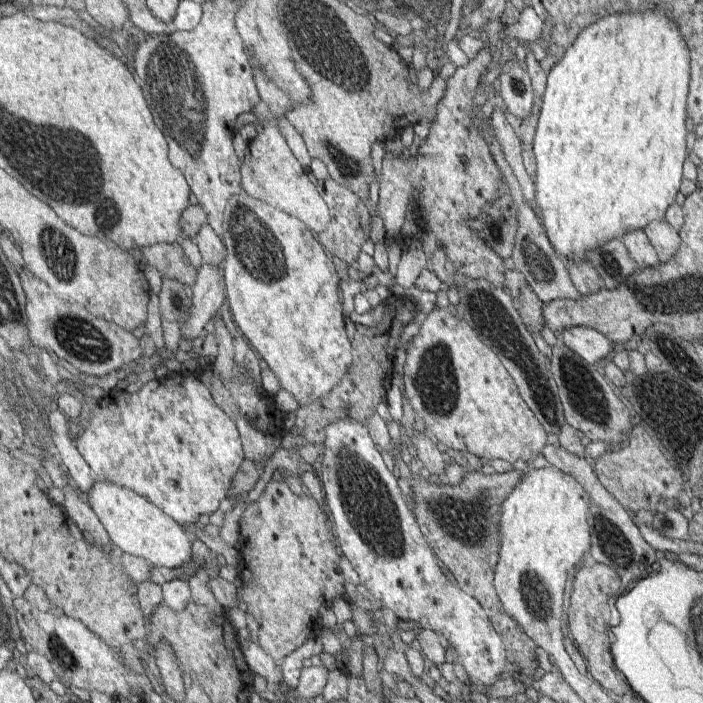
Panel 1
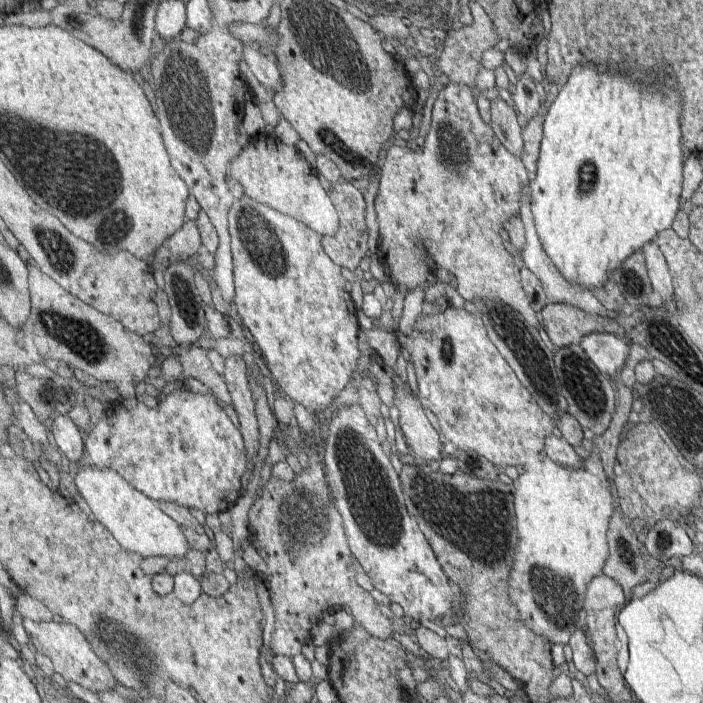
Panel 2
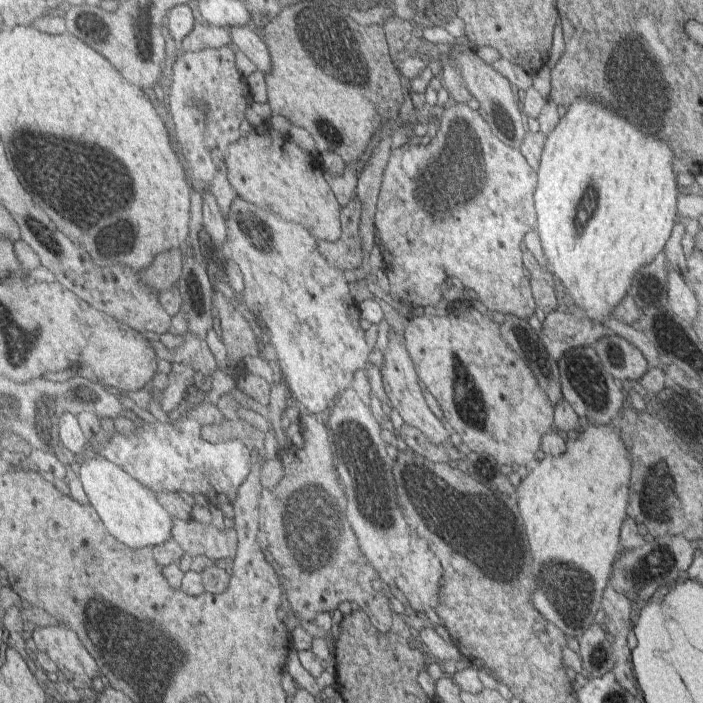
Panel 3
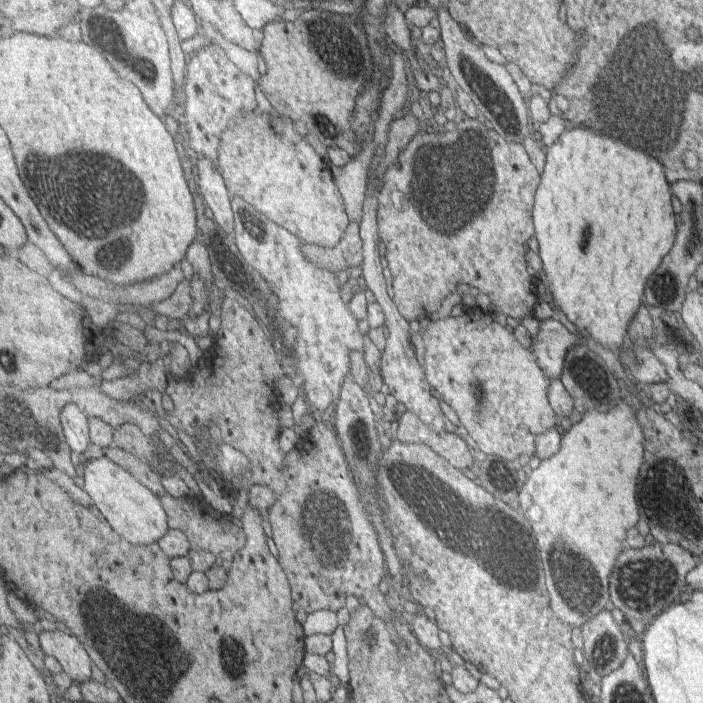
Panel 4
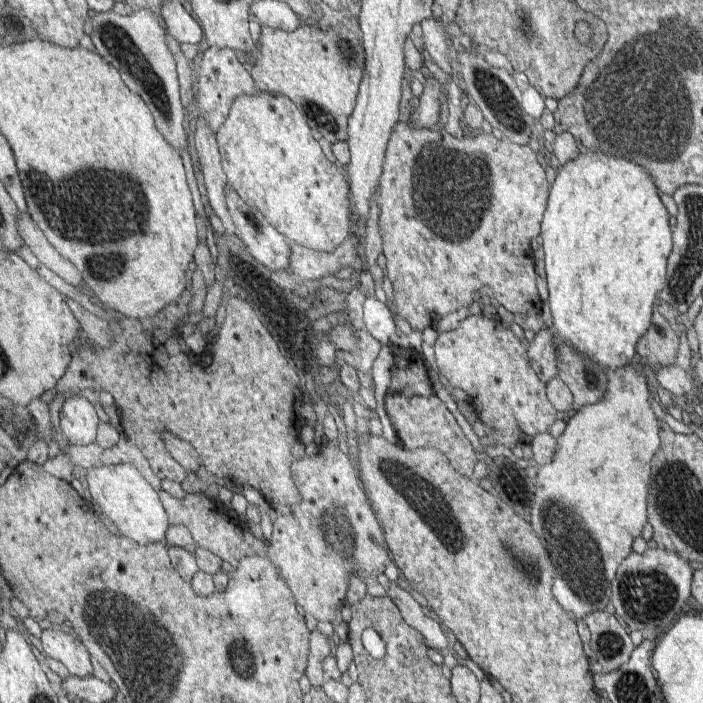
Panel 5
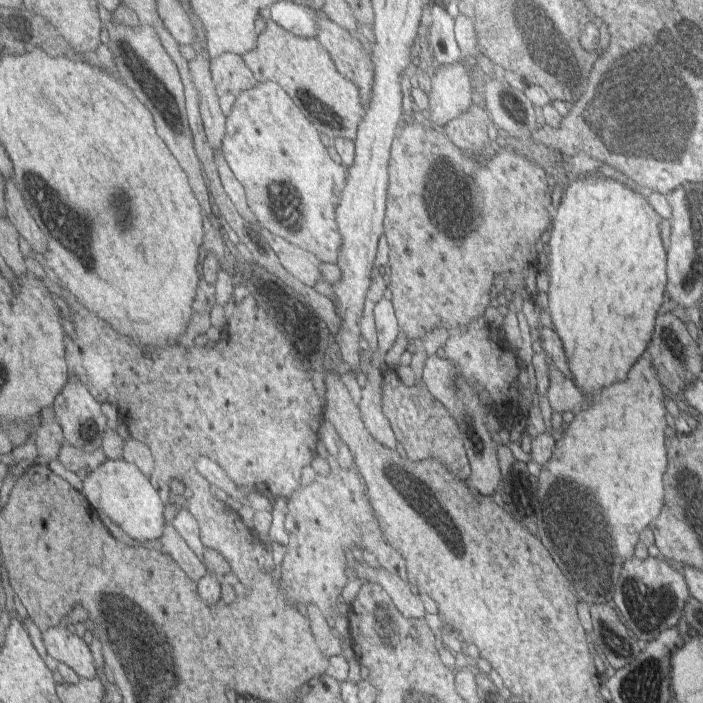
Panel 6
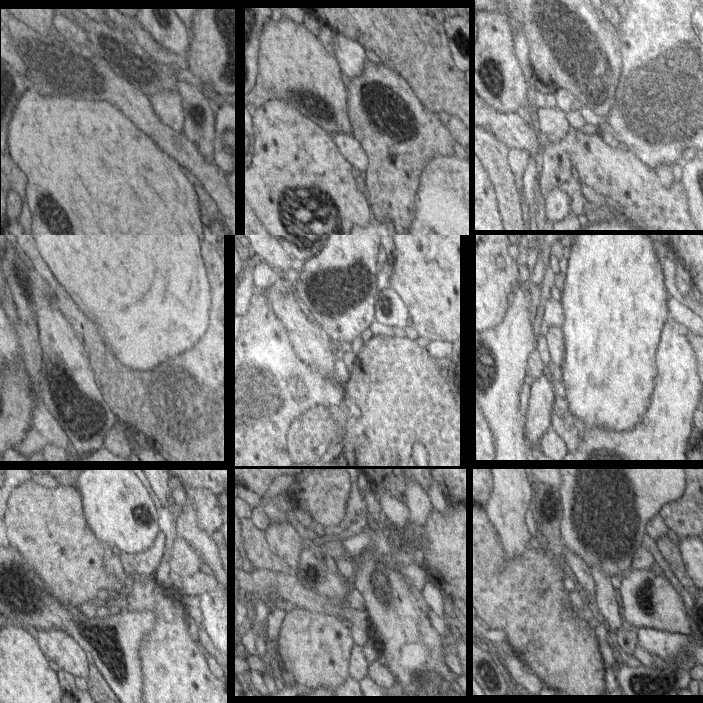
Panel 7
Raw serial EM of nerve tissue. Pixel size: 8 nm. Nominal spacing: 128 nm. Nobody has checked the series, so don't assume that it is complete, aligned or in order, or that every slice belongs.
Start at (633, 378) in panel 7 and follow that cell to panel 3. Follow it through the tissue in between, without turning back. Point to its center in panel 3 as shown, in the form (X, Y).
(607, 196)

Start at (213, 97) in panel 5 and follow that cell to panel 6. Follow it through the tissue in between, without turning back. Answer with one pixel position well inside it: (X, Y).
(233, 79)

